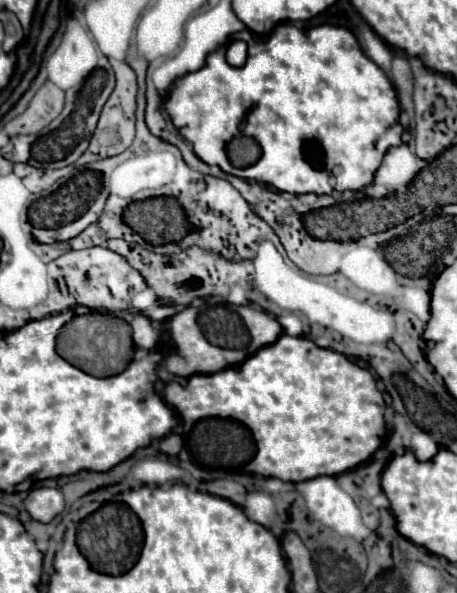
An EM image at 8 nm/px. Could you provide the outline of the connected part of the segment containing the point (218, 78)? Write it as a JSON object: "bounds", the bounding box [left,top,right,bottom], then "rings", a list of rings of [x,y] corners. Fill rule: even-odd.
{"bounds":[163,24,401,194],"rings":[[[279,24],[271,34],[255,34],[251,30],[243,30],[243,32],[237,32],[235,38],[239,40],[245,40],[249,50],[247,50],[247,62],[245,66],[241,68],[235,68],[235,66],[229,66],[225,62],[225,48],[219,48],[215,50],[213,54],[207,56],[207,62],[201,70],[197,72],[189,72],[181,78],[177,78],[171,86],[169,86],[169,92],[163,100],[163,108],[167,110],[173,126],[179,130],[179,134],[193,146],[193,152],[205,162],[205,164],[211,164],[211,166],[219,166],[223,172],[227,174],[235,174],[235,176],[241,176],[241,178],[249,178],[249,180],[257,180],[257,182],[265,182],[265,184],[271,184],[275,186],[277,190],[281,192],[289,192],[289,194],[307,194],[307,192],[313,192],[313,194],[331,194],[333,190],[361,190],[363,186],[371,184],[373,180],[373,174],[375,170],[379,168],[381,164],[381,158],[385,154],[387,148],[391,146],[399,146],[401,144],[401,126],[399,126],[399,102],[397,102],[397,94],[395,94],[395,88],[393,84],[389,82],[389,78],[383,74],[383,70],[371,62],[363,50],[359,48],[359,42],[357,38],[347,30],[347,28],[341,28],[341,26],[331,26],[331,24],[321,24],[321,26],[315,26],[311,30],[299,30],[297,26],[293,24]],[[235,134],[243,134],[243,136],[251,136],[259,142],[261,146],[261,158],[259,162],[255,162],[253,166],[249,168],[233,168],[227,160],[227,154],[225,154],[225,144],[235,136]]]}

